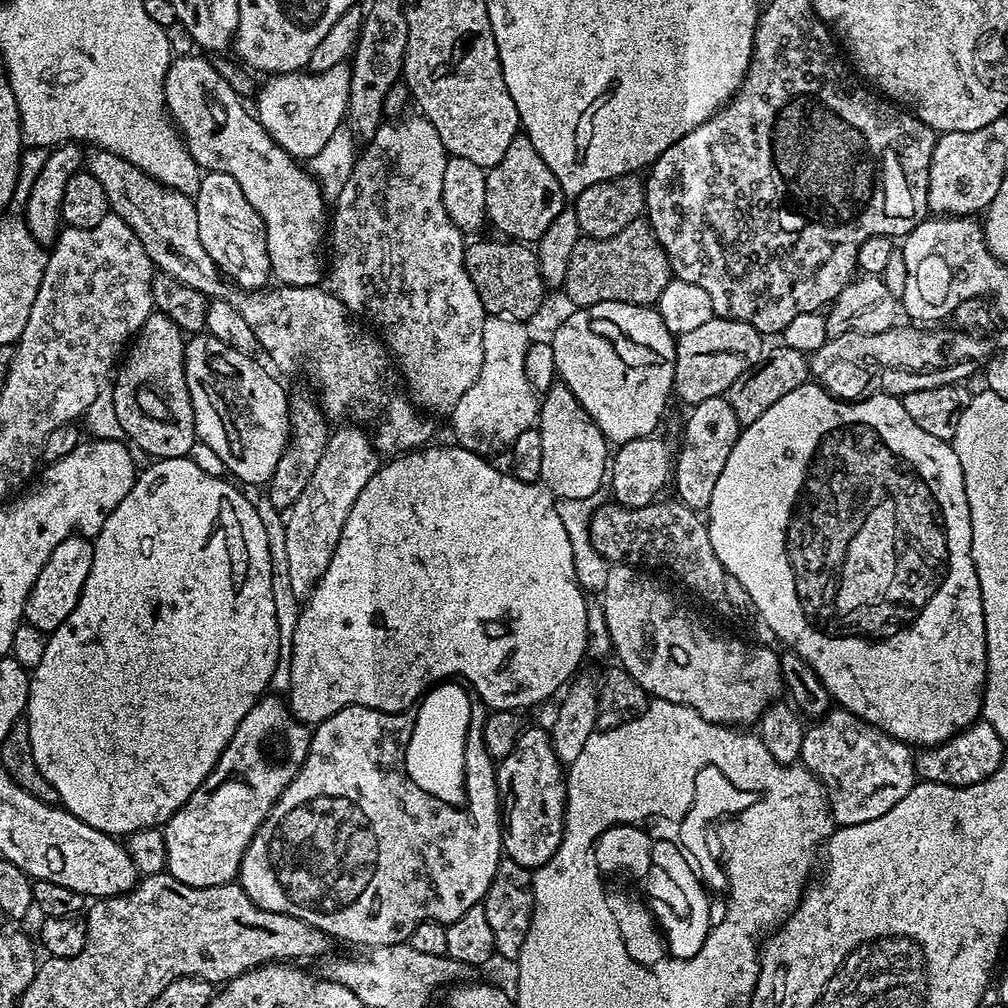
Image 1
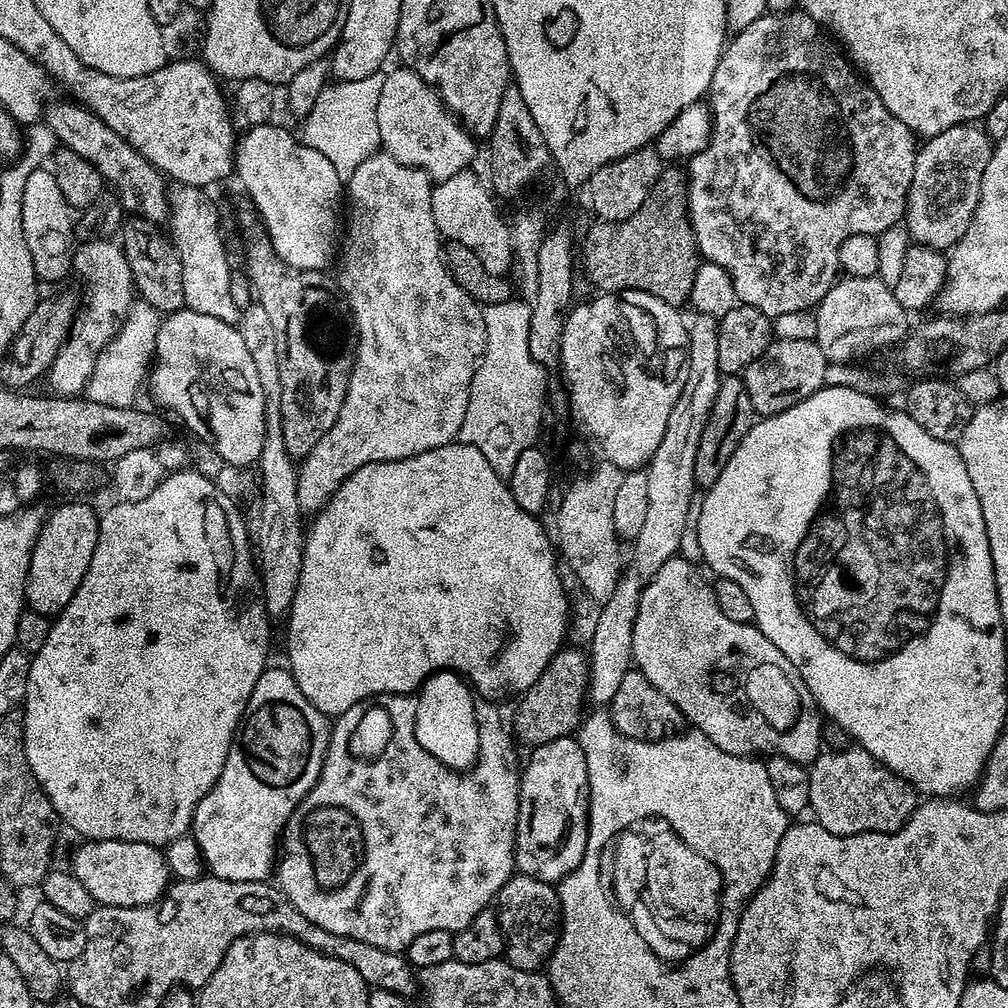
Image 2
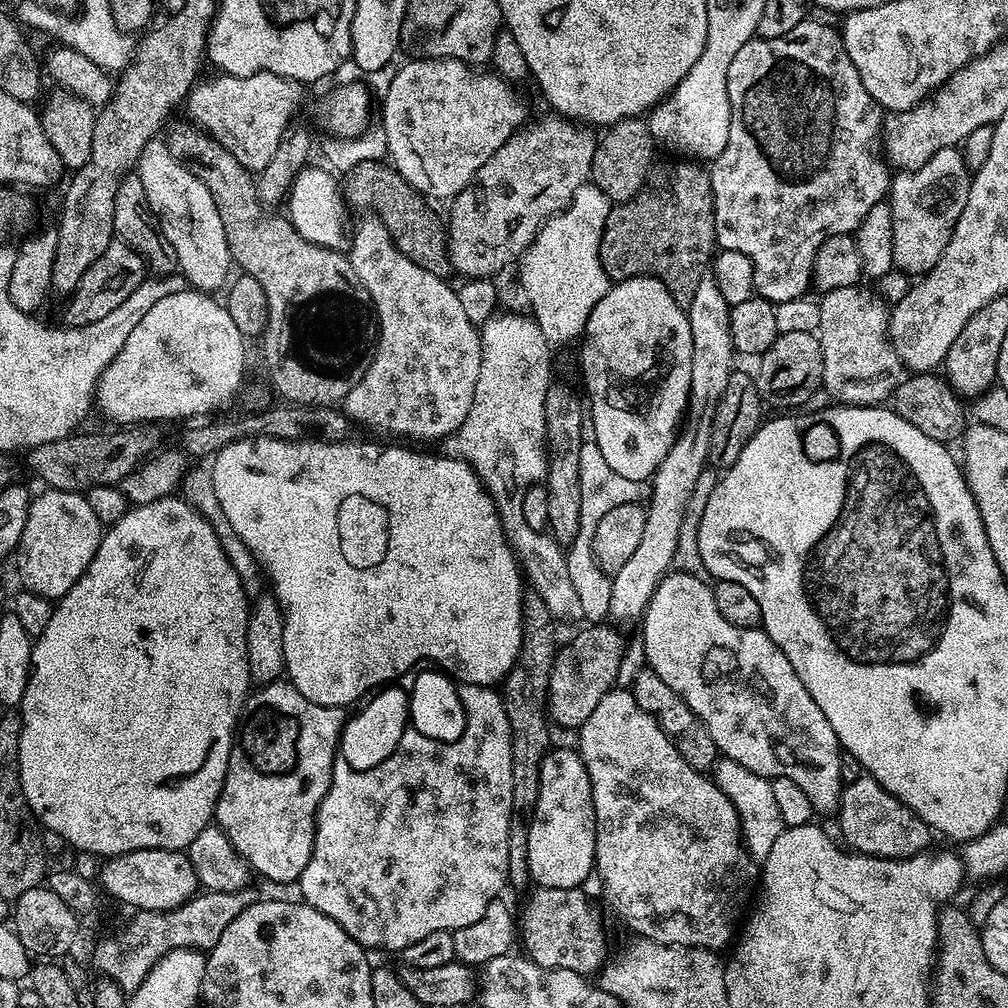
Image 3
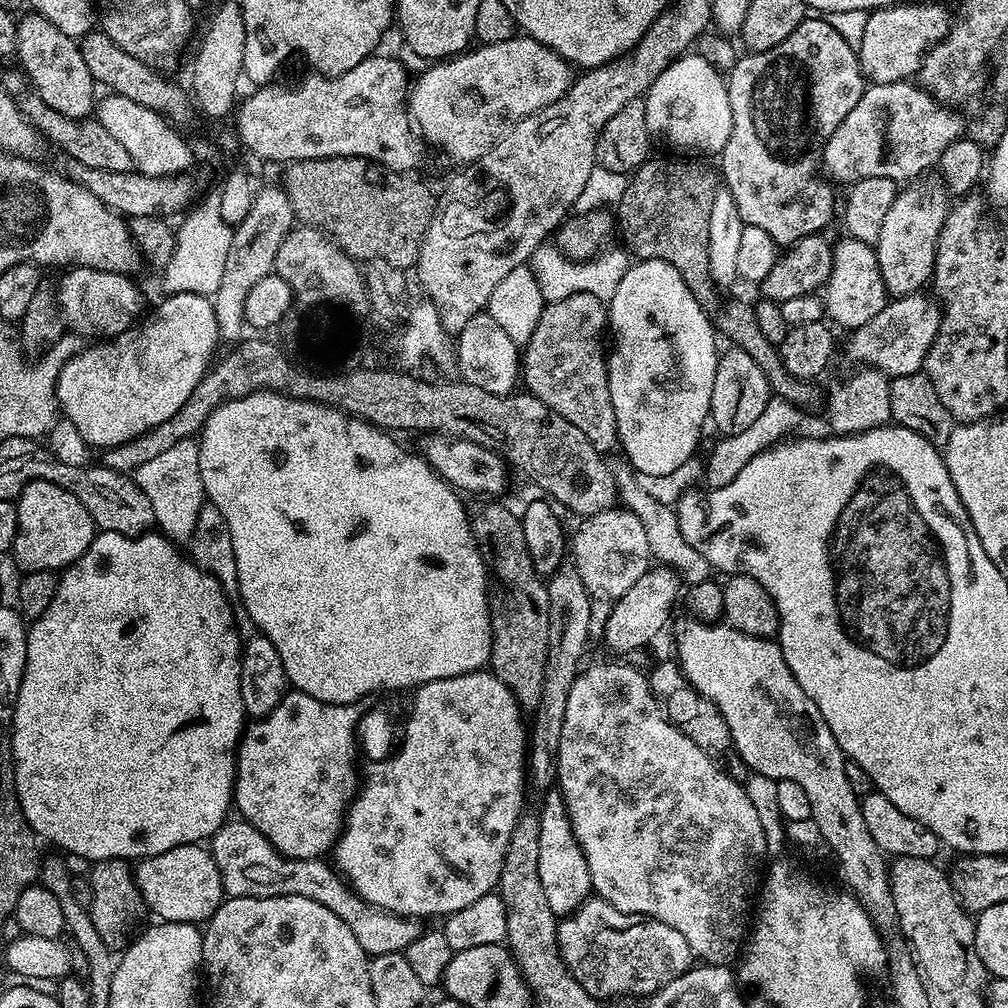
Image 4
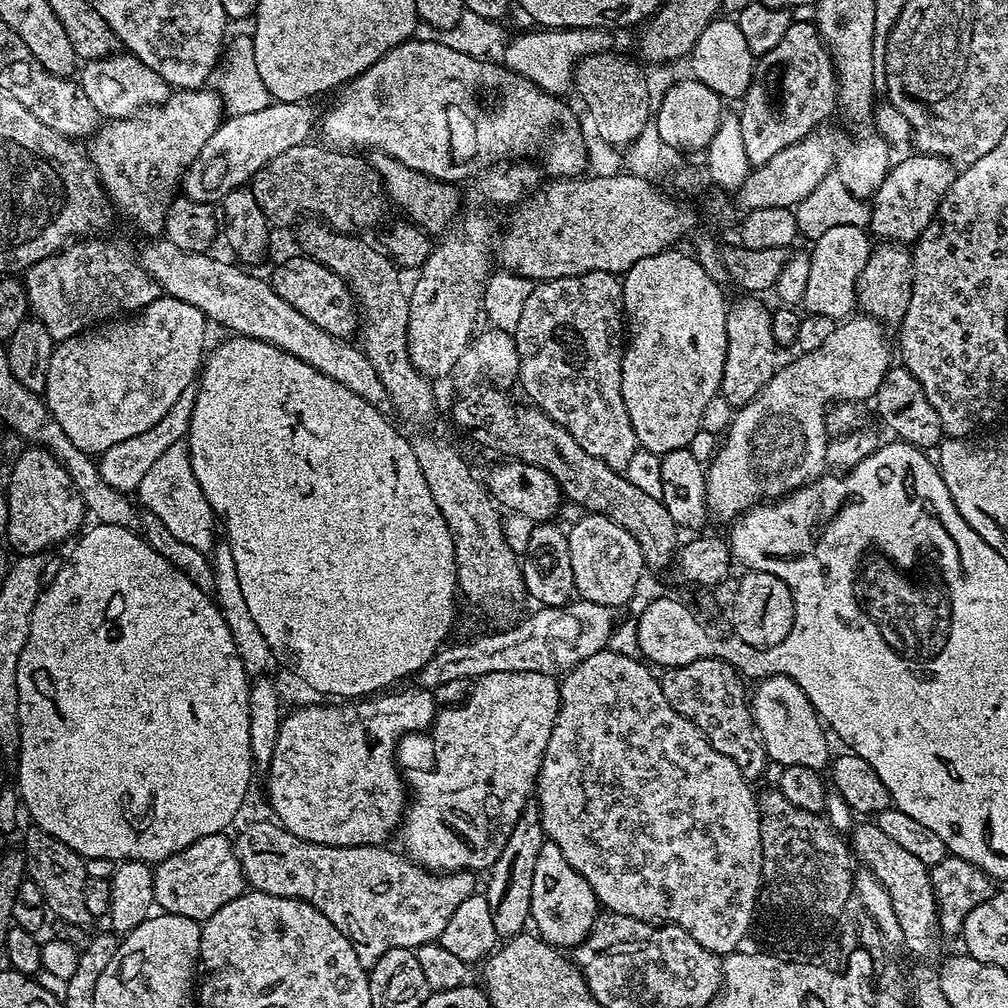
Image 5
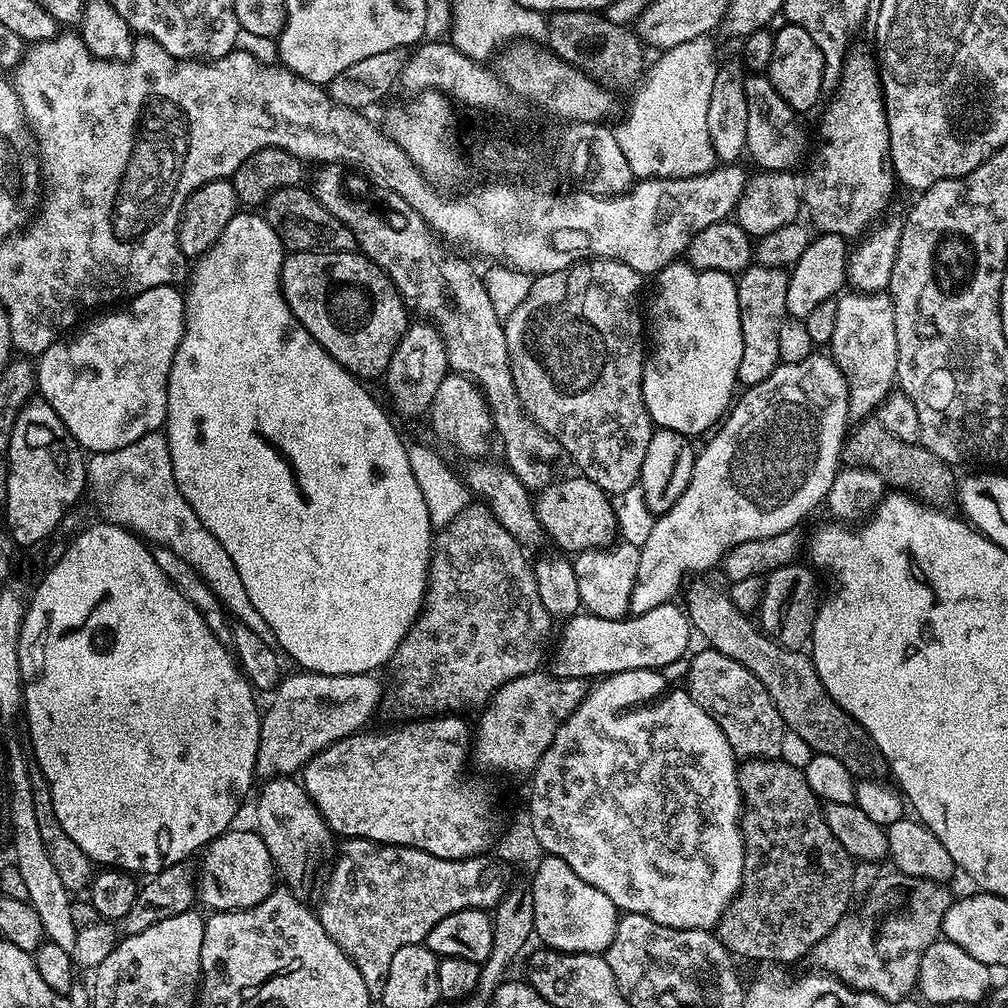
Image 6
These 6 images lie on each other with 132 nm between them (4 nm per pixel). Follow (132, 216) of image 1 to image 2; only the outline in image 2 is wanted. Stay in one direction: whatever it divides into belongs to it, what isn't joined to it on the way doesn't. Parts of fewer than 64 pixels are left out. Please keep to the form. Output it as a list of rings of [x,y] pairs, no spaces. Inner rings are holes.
[[[60,100],[57,104],[49,103],[44,110],[43,123],[48,124],[50,130],[54,130],[57,141],[63,147],[81,154],[82,158],[103,174],[105,181],[111,187],[115,186],[117,201],[127,213],[138,215],[155,224],[163,223],[170,214],[167,198],[168,184],[163,173],[157,171],[121,136],[114,134],[114,130],[110,130],[110,126],[106,126],[106,122],[99,120],[90,109],[78,102],[71,103],[66,100]]]

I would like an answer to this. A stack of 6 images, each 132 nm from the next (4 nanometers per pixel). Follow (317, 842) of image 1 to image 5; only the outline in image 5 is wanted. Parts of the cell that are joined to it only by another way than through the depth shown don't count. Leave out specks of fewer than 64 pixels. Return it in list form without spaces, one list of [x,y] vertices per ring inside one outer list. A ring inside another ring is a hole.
[[[487,672],[471,685],[468,697],[457,708],[441,707],[432,721],[430,735],[434,740],[434,768],[429,772],[420,772],[410,784],[410,803],[407,805],[404,819],[398,829],[398,836],[404,839],[403,851],[409,860],[416,861],[421,868],[429,872],[466,872],[476,868],[491,869],[492,863],[502,854],[502,846],[506,846],[506,838],[510,838],[510,830],[514,830],[514,822],[522,814],[522,810],[533,799],[536,779],[540,777],[540,763],[546,754],[546,746],[550,742],[550,734],[554,730],[554,722],[560,709],[560,685],[557,677],[533,672]]]

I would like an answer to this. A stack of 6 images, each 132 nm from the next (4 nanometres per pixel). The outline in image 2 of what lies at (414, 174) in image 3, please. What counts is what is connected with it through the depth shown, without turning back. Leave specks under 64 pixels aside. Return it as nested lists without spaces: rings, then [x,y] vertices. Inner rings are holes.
[[[403,66],[397,69],[386,75],[376,112],[383,151],[406,166],[420,168],[436,182],[467,169],[476,156],[475,137],[464,131],[463,124],[449,112],[436,89],[417,72]]]

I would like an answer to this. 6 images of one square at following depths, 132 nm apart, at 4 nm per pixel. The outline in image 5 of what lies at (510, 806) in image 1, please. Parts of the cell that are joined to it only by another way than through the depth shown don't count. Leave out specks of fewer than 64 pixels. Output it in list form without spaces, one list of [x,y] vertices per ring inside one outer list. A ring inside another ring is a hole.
[[[550,842],[538,850],[538,863],[534,866],[531,923],[540,939],[561,950],[575,949],[586,939],[598,915],[598,901],[590,882],[566,862],[562,850]]]

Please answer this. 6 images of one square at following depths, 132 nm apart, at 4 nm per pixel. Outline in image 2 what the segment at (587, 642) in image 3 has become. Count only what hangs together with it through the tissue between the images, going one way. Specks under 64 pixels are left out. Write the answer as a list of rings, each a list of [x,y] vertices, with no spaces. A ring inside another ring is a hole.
[[[565,646],[556,653],[553,660],[542,670],[538,682],[530,686],[515,701],[516,713],[510,716],[510,728],[521,745],[535,746],[554,742],[554,738],[572,736],[582,723],[588,694],[588,658],[571,646]]]

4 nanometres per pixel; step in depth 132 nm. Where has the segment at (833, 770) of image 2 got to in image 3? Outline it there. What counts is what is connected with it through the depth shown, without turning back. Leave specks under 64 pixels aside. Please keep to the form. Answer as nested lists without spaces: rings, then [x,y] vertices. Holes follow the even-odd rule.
[[[861,774],[854,782],[845,784],[844,791],[840,794],[839,816],[840,832],[844,835],[845,840],[843,843],[853,852],[863,852],[866,856],[881,856],[887,860],[901,860],[923,852],[929,847],[928,824],[922,822],[922,818],[918,818],[918,814],[914,814],[914,810],[910,810],[902,801],[894,798],[894,794],[887,792],[870,774]]]

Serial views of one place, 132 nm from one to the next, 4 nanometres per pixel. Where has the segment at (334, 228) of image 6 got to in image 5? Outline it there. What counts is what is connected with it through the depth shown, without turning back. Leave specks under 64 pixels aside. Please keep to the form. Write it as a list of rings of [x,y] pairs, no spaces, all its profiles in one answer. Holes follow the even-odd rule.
[[[304,218],[299,221],[300,233],[296,240],[301,244],[303,251],[320,264],[325,264],[334,274],[341,276],[352,289],[352,294],[359,305],[358,312],[362,317],[362,347],[370,366],[378,370],[378,378],[384,386],[387,399],[392,399],[400,416],[408,424],[420,424],[420,427],[407,433],[408,444],[412,448],[414,458],[418,458],[418,470],[426,478],[426,486],[430,486],[430,494],[434,497],[434,506],[442,510],[442,518],[446,518],[446,526],[454,542],[456,555],[456,582],[461,593],[468,595],[469,600],[481,612],[492,620],[508,619],[516,622],[521,619],[520,611],[524,608],[526,593],[524,591],[524,569],[518,559],[518,552],[508,545],[508,536],[504,533],[504,524],[500,521],[501,509],[488,493],[487,487],[472,473],[472,468],[460,457],[459,452],[450,441],[440,436],[434,429],[429,428],[428,421],[432,418],[432,411],[436,408],[436,400],[432,397],[432,388],[429,377],[417,371],[410,362],[408,353],[408,323],[410,322],[410,306],[406,295],[406,288],[400,285],[401,269],[397,267],[391,256],[385,254],[379,247],[359,240],[360,236],[347,232],[338,232],[331,225],[320,218]]]

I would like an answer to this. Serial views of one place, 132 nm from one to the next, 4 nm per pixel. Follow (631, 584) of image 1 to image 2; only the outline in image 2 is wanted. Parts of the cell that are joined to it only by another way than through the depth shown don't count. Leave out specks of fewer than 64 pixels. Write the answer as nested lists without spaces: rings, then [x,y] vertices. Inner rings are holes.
[[[677,554],[671,556],[666,562],[662,562],[662,570],[658,570],[658,574],[654,574],[654,578],[642,590],[642,598],[634,622],[634,640],[632,642],[632,659],[635,667],[655,688],[662,690],[662,694],[666,694],[666,698],[670,698],[670,702],[674,702],[674,706],[678,706],[683,719],[687,723],[689,720],[692,723],[689,725],[695,731],[706,734],[706,738],[710,738],[710,742],[714,742],[714,746],[718,746],[718,750],[726,750],[726,754],[735,756],[775,754],[810,766],[822,751],[822,713],[817,708],[816,699],[812,697],[810,690],[806,690],[806,682],[802,682],[802,678],[798,674],[798,670],[794,670],[790,658],[786,658],[786,654],[782,654],[782,650],[778,650],[778,646],[774,646],[774,642],[770,642],[770,638],[766,638],[766,634],[762,634],[755,623],[733,622],[731,618],[726,618],[726,614],[722,614],[722,610],[718,610],[715,587],[711,583],[707,584],[703,574],[690,561],[683,560],[682,557],[683,555]]]

